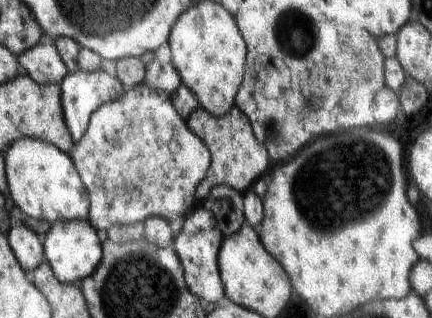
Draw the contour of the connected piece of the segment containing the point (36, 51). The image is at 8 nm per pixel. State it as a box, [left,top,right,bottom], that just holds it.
[20,43,67,85]

